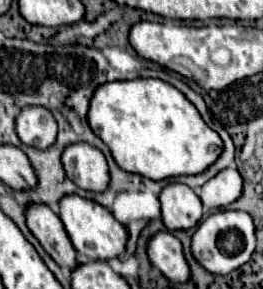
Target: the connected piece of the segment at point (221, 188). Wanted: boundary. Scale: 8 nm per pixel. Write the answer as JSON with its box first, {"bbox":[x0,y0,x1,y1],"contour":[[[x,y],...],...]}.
{"bbox":[199,166,243,208],"contour":[[[229,166],[201,186],[199,198],[207,208],[223,208],[235,202],[241,196],[241,190],[243,190],[241,174],[237,172],[237,168]]]}

